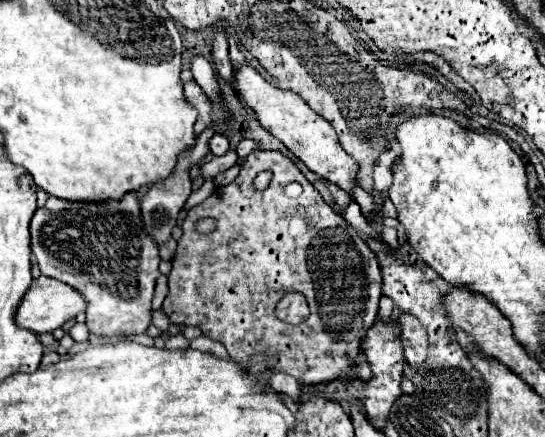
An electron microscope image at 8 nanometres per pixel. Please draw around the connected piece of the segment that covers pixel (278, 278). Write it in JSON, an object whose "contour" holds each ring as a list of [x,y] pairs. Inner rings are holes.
{"contour":[[[250,152],[232,184],[214,190],[210,198],[188,210],[182,230],[184,236],[178,242],[176,256],[172,258],[172,272],[168,276],[170,292],[162,306],[172,324],[198,326],[204,336],[220,340],[230,358],[248,368],[254,376],[286,372],[300,384],[320,384],[328,382],[328,378],[348,376],[348,372],[352,372],[352,362],[360,354],[360,338],[378,316],[378,300],[382,296],[380,266],[368,244],[362,242],[358,232],[322,200],[292,160],[280,152]],[[266,170],[272,172],[272,180],[268,188],[258,192],[254,188],[254,178]],[[292,182],[302,186],[302,194],[296,198],[290,198],[284,192]],[[204,218],[216,220],[214,232],[200,234],[196,230],[196,222]],[[288,292],[304,294],[310,306],[310,318],[300,326],[286,324],[274,314],[276,304]],[[260,352],[268,354],[268,360],[258,364],[250,362],[250,358]]]}

